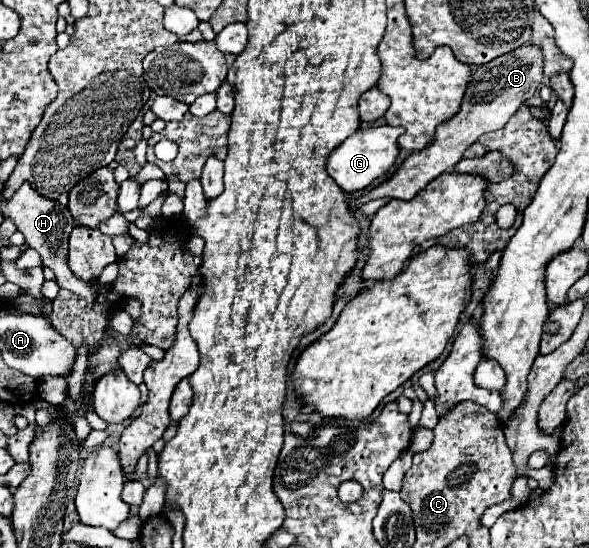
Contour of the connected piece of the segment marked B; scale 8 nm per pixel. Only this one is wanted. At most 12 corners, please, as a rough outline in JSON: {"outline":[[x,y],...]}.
{"outline":[[523,44],[471,74],[459,114],[359,196],[411,200],[483,132],[503,128],[543,78]]}

